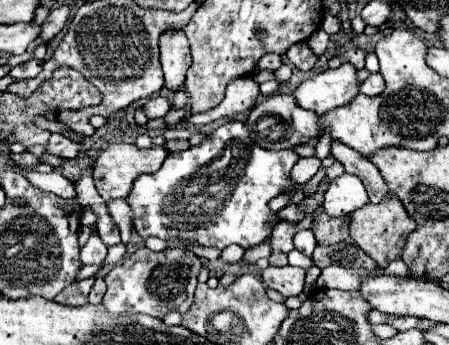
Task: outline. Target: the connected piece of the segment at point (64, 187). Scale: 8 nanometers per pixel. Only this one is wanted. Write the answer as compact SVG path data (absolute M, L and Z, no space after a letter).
M22 171L24 173L24 177L34 185L34 187L38 187L40 191L48 191L48 193L54 193L54 195L58 195L58 197L62 197L62 199L74 199L76 197L76 189L74 189L74 185L68 181L68 179L64 179L60 173L50 173L50 175L42 175L42 173L38 173L38 171Z

